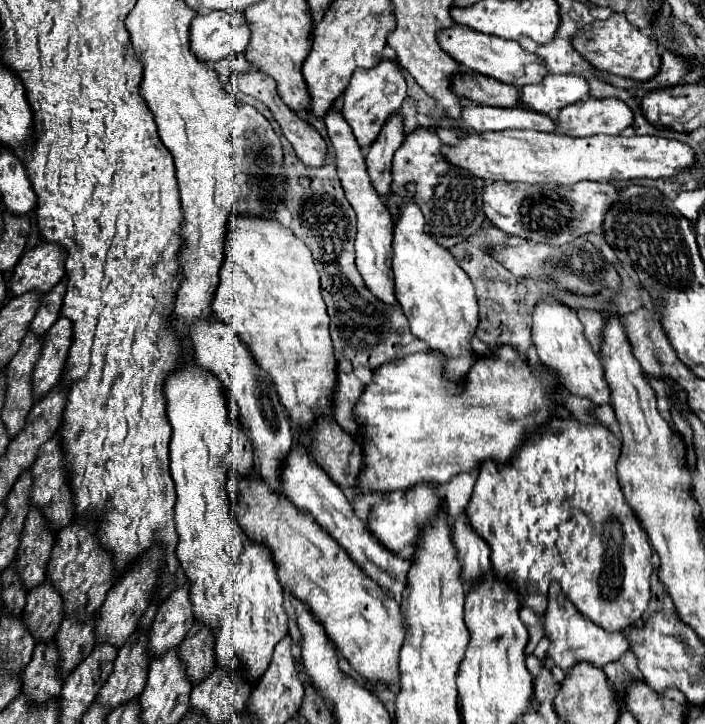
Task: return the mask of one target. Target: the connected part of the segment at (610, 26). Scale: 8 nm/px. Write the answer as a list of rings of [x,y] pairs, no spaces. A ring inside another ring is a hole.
[[[615,13],[607,21],[595,21],[575,37],[575,49],[585,55],[595,67],[625,79],[635,79],[639,83],[655,79],[661,69],[661,55],[657,53],[657,43],[647,37],[641,29],[633,27],[625,15]]]

